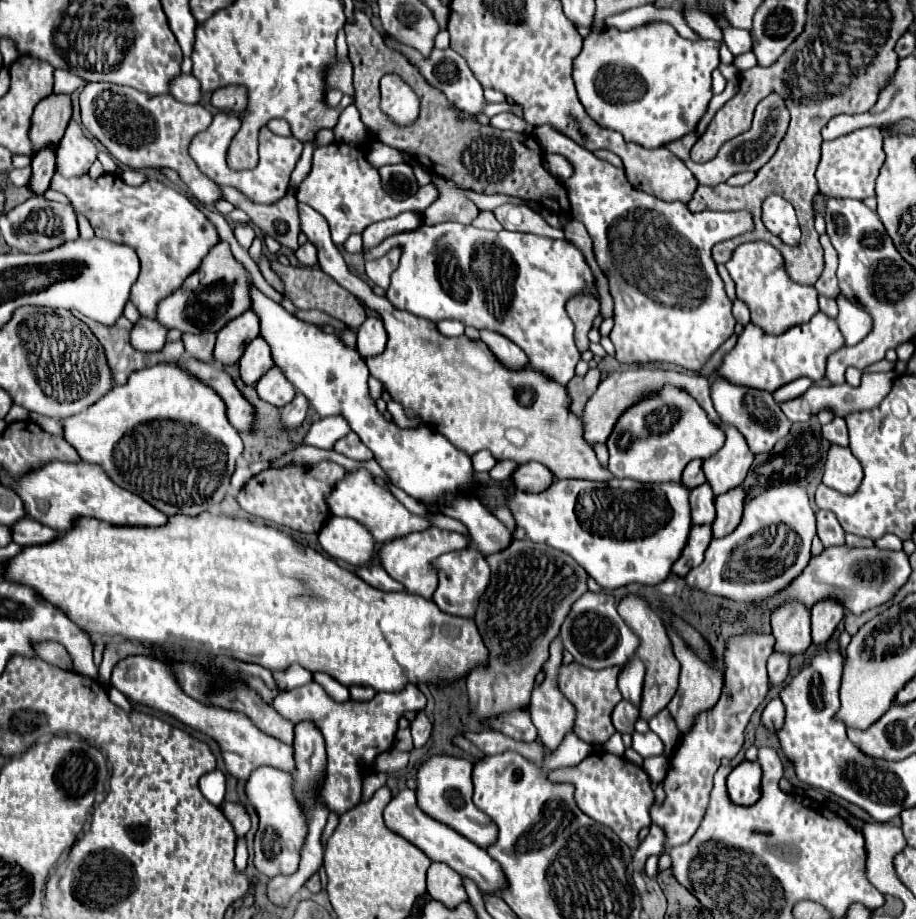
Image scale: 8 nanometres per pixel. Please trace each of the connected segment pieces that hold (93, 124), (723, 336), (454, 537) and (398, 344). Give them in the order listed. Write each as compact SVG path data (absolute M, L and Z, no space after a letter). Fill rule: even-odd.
M87 83L79 95L83 127L99 139L113 159L127 167L169 167L175 169L181 181L203 203L213 205L221 199L219 187L205 177L195 161L189 157L187 147L195 133L209 127L213 115L201 105L187 105L173 95L145 95L133 87L113 83Z
M535 127L533 135L545 153L563 155L573 165L573 175L565 181L571 215L587 227L593 239L595 259L609 281L609 293L615 303L615 325L609 339L615 345L615 359L619 363L673 363L685 369L699 369L711 353L733 335L735 327L735 317L731 313L733 303L723 289L711 249L721 241L753 231L753 215L749 211L691 213L687 205L679 201L665 203L631 187L623 169L597 159L591 151L581 149L575 141L569 141L569 137L557 133L553 127Z
M429 527L425 531L419 533L409 533L397 539L391 539L389 543L385 543L379 551L377 551L377 561L381 563L381 567L387 571L387 575L395 581L399 581L407 593L431 599L433 589L437 587L437 575L431 567L431 561L435 557L439 557L441 553L449 553L449 551L457 551L469 545L469 539L465 535L453 533L453 531L443 531L437 527Z
M297 203L297 209L301 231L317 247L321 269L381 315L389 335L387 347L381 355L367 359L367 367L373 377L383 381L393 401L403 403L409 415L419 413L425 425L435 427L453 447L467 455L489 449L497 461L537 461L551 469L555 479L607 481L613 477L599 465L593 447L583 441L581 421L569 411L569 397L563 385L549 381L529 367L523 369L523 373L501 369L481 341L471 343L465 337L443 337L437 333L435 323L395 309L385 297L375 295L365 281L349 273L341 253L331 241L325 217L305 203ZM509 435L517 435L517 439Z

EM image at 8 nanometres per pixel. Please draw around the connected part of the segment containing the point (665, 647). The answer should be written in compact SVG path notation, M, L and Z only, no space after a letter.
M625 597L619 605L617 605L619 615L623 617L623 621L629 625L629 629L639 637L639 647L635 651L635 655L645 663L645 685L643 685L643 695L641 695L641 711L639 715L649 721L651 717L655 717L659 711L663 711L667 707L667 703L673 699L675 691L677 691L677 677L679 677L679 661L673 655L671 649L671 641L667 637L667 631L663 627L663 621L659 619L659 615L641 599L637 597Z

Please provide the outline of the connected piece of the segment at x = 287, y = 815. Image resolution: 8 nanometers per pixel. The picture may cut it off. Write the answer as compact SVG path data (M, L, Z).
M257 767L245 783L245 795L259 815L259 827L253 841L253 863L257 871L267 877L295 873L299 865L299 849L305 839L305 817L301 817L301 809L297 807L297 801L293 801L291 775L273 767Z

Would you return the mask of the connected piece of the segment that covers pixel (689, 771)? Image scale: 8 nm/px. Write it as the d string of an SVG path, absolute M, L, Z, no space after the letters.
M745 633L741 637L733 637L727 641L725 691L719 703L711 709L711 713L701 713L703 717L697 719L693 729L681 739L679 747L675 749L669 761L669 771L665 775L667 797L661 805L653 803L649 809L651 823L661 827L665 833L665 851L693 837L695 829L701 823L701 817L705 815L709 793L713 787L713 775L719 769L721 759L725 755L735 757L737 751L741 749L743 731L749 723L749 717L757 709L757 705L763 703L769 691L765 663L767 657L773 653L773 643L775 643L773 635L757 635L757 633Z

